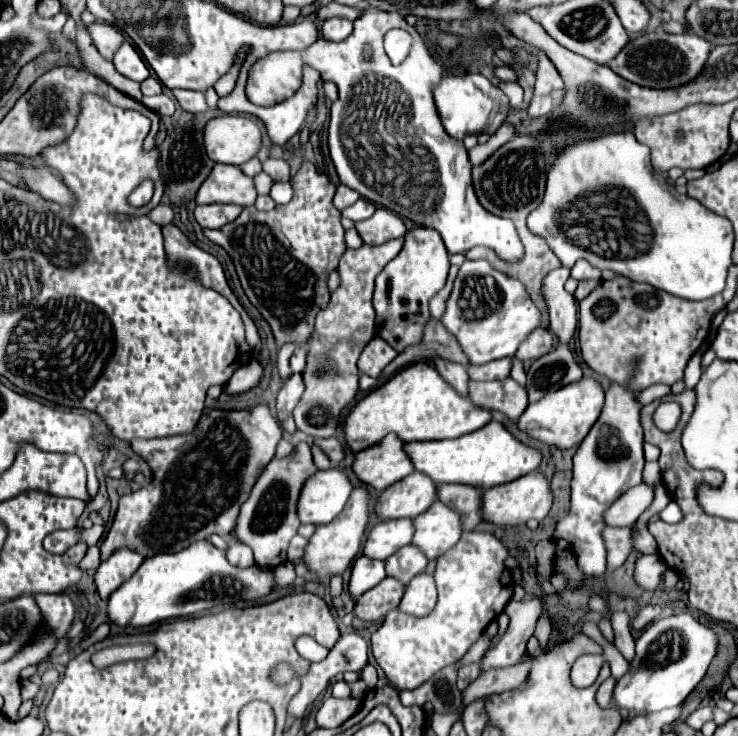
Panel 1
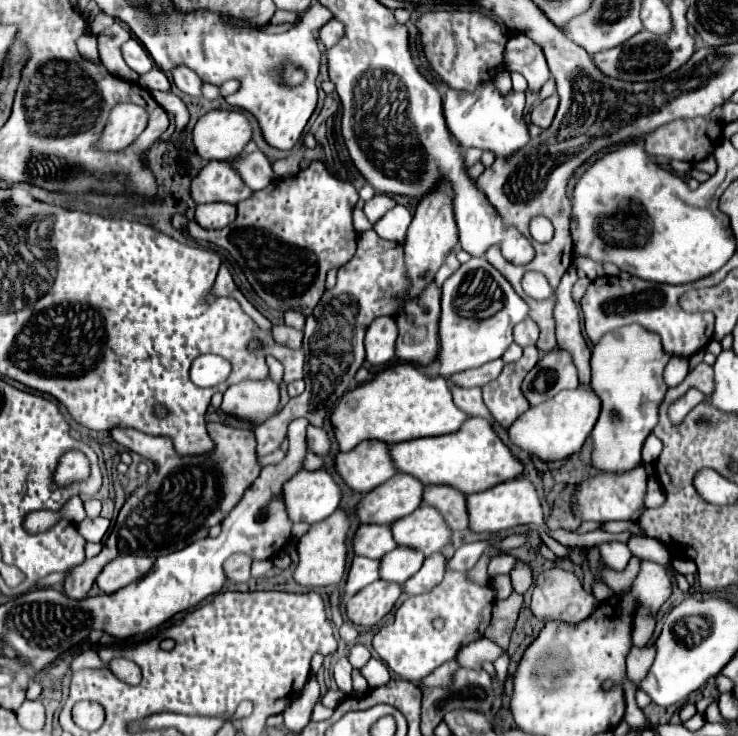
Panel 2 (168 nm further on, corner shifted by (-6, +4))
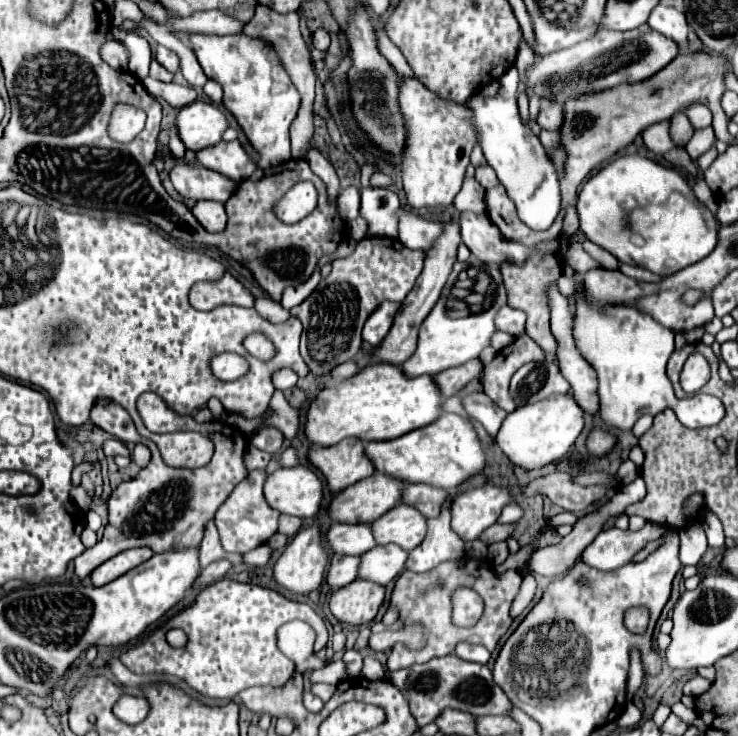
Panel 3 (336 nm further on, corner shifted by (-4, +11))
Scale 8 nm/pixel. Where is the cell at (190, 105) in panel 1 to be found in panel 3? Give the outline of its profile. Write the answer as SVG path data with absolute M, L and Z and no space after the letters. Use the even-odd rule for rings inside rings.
M160 45L158 51L156 51L156 61L158 61L162 67L166 67L170 73L176 73L176 71L180 69L180 59L178 59L178 55L176 55L174 51L162 47L162 45Z

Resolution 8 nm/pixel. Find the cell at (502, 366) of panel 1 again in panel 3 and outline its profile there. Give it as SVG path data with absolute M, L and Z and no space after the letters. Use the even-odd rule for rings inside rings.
M474 359L474 361L468 361L460 367L452 367L448 371L442 371L438 375L434 375L436 383L440 385L440 391L444 397L452 397L456 395L462 387L466 387L466 383L478 379L478 375L482 373L484 369L484 363L480 359Z

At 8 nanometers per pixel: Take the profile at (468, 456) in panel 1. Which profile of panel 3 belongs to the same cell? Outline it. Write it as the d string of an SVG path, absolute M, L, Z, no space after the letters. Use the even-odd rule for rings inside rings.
M442 413L434 423L414 429L394 441L370 441L366 453L376 465L376 471L406 483L428 483L446 491L456 491L466 479L484 473L488 459L478 439L478 433L468 417Z

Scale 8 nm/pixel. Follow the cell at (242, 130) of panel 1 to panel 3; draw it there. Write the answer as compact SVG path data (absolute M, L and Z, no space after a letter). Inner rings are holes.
M194 101L180 109L176 117L180 139L186 149L200 151L222 141L224 131L230 127L228 117L214 103Z

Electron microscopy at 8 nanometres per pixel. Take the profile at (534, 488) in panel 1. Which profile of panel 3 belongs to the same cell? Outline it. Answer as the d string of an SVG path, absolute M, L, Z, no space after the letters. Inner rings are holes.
M484 483L478 487L470 487L466 491L460 491L452 501L452 529L462 537L462 541L474 541L480 537L480 533L484 529L488 529L490 525L496 523L496 519L500 517L502 509L508 503L514 503L514 497L502 485Z

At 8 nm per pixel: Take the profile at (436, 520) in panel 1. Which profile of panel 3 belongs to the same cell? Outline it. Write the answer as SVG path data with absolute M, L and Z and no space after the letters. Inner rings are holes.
M400 503L374 521L372 531L378 545L396 543L402 549L412 551L426 537L426 517L418 509L412 509L412 505Z

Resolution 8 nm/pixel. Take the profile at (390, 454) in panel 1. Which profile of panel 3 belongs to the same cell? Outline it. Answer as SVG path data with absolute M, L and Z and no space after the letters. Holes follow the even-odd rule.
M346 437L332 447L312 445L308 459L324 473L330 491L338 493L374 473L374 465L366 455L364 445L366 443L358 437Z

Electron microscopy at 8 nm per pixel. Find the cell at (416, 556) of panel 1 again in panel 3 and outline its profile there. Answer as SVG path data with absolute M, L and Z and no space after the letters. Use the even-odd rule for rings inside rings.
M398 545L374 547L362 555L358 577L380 585L388 585L404 571L406 559L408 551L402 551Z

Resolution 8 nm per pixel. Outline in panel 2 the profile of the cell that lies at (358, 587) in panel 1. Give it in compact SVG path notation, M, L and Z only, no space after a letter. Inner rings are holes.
M354 556L348 578L346 578L346 586L344 586L344 596L354 596L358 590L362 590L364 586L372 584L374 580L378 580L378 560L372 558L362 558L362 556Z

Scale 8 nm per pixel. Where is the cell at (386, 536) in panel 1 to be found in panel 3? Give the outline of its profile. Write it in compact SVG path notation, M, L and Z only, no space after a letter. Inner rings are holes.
M334 523L328 529L328 543L334 553L340 555L362 555L378 545L372 535L372 527L364 523Z

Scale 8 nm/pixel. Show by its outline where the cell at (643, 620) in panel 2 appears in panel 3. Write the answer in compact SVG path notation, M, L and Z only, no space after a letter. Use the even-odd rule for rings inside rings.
M632 649L630 651L630 673L628 673L628 695L630 697L640 687L642 677L644 677L644 669L642 669L642 661L640 661L640 651Z

